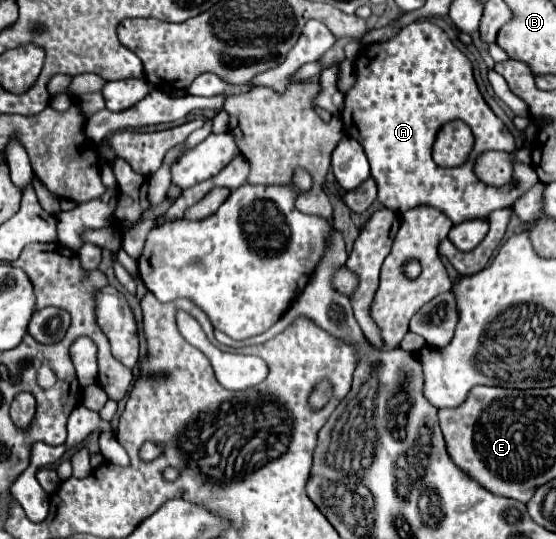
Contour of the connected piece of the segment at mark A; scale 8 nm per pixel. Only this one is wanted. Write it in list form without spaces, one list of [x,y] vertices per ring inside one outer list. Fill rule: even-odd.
[[[415,21],[405,29],[401,29],[389,41],[365,45],[361,49],[361,53],[355,59],[355,85],[345,93],[341,123],[347,137],[359,141],[359,145],[363,147],[369,159],[371,177],[377,183],[377,201],[383,207],[393,209],[395,213],[405,213],[413,207],[427,205],[445,213],[453,221],[453,225],[459,225],[463,221],[485,219],[495,209],[511,207],[523,193],[527,193],[539,181],[533,165],[521,161],[515,161],[513,179],[503,187],[489,187],[475,177],[473,163],[479,157],[479,153],[493,149],[493,151],[505,151],[513,155],[517,151],[517,145],[509,129],[503,125],[503,121],[483,101],[477,83],[473,79],[471,61],[451,43],[445,31],[441,31],[431,21]],[[453,119],[461,119],[471,127],[475,145],[469,159],[461,167],[449,169],[449,167],[439,167],[433,161],[431,147],[435,143],[439,129]]]

